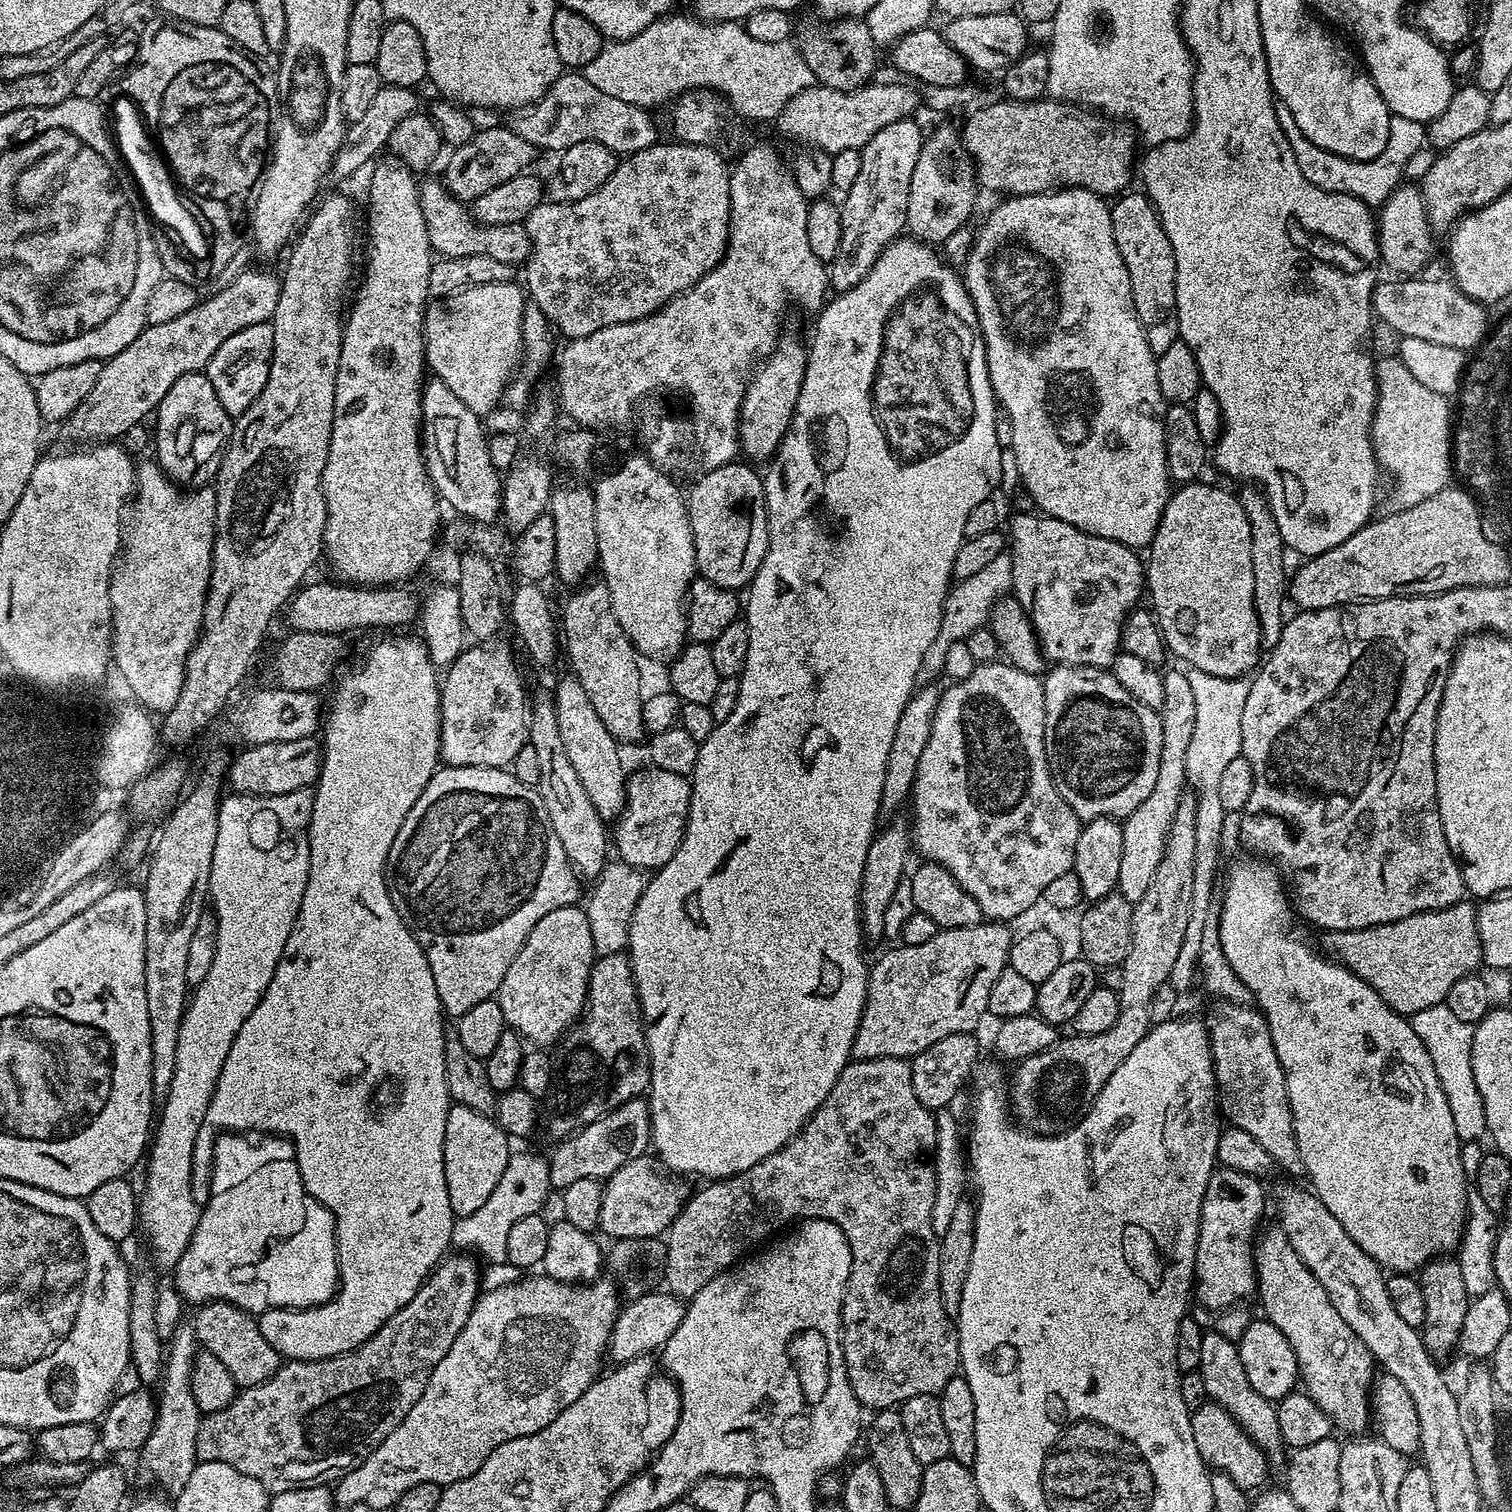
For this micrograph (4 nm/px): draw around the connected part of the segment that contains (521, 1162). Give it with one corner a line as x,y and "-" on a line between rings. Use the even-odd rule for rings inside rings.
516,1151
511,1153
498,1185
494,1186
485,1205
474,1214
457,1217
453,1221
451,1245
475,1252
481,1259
484,1257
490,1262
505,1263
507,1235
511,1227
521,1218
539,1215
551,1192
549,1166
545,1157

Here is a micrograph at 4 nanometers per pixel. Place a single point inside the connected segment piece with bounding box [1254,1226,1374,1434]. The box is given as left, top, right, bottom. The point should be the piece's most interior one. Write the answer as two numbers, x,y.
1335,1365

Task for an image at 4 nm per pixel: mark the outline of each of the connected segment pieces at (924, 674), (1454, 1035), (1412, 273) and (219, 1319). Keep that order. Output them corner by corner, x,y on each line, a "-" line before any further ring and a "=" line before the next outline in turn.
1005,554
994,558
994,562
989,562
983,570
974,574
974,578
966,578
953,583
948,589
948,597
944,599
944,617
942,626
938,630
938,638
930,642
928,649
924,651
922,666
916,675
917,685
923,686
939,681
939,676
944,672
946,654
950,654
950,646
963,644
980,627
987,625
992,618
992,607
997,600
1005,594
1012,592
1012,557
=
1445,1003
1418,1010
1411,1016
1410,1023
1414,1034
1422,1038
1426,1054
1430,1054
1430,1062
1434,1062
1434,1074
1438,1074
1438,1082
1442,1082
1446,1102
1450,1102
1450,1114
1454,1114
1454,1130
1458,1130
1458,1138
1462,1142
1483,1141
1488,1127
1482,1098
1472,1081
1473,1025
1462,1022
=
1416,186
1404,187
1397,187
1392,197
1379,209
1380,259
1383,267
1388,267
1392,274
1412,278
1425,271
1423,268
1427,266
1432,250
1434,229
1428,222
1428,205
1423,191
=
209,1300
195,1309
196,1317
190,1320
196,1331
196,1339
203,1351
214,1354
222,1366
234,1378
237,1389
253,1388
266,1382
278,1371
282,1363
279,1352
262,1338
259,1319
251,1312
243,1312
238,1306
228,1304
225,1300

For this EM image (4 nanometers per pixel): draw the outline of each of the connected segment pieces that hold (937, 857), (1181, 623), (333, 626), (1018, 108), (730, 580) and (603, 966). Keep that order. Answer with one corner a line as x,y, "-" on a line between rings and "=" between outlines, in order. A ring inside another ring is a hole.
984,662
977,663
976,669
972,671
965,680
958,680
949,683
949,688
946,687
941,691
940,701
938,706
934,710
934,722
930,726
930,740
926,742
926,748
922,750
922,756
918,758
918,770
916,771
916,777
912,783
912,794
910,797
910,805
912,804
912,816
910,815
910,835
915,851
921,852
925,861
940,864
946,870
950,870
950,874
954,874
954,878
958,882
958,886
962,886
962,890
966,890
966,894
970,894
970,898
974,898
974,902
978,902
978,906
982,910
982,914
985,918
992,922
1012,922
1015,916
1020,916
1023,912
1028,912
1037,903
1041,903
1046,885
1050,882
1054,882
1067,872
1073,871
1076,867
1076,847
1078,846
1078,834
1082,827
1082,821
1080,817
1074,814
1074,810
1070,810
1070,806
1062,798
1062,794
1058,794
1058,790
1054,786
1052,781
1052,775
1050,774
1050,766
1048,765
1048,759
1046,758
1046,750
1044,749
1044,727
1046,726
1046,702
1044,701
1044,681
1037,673
1027,672
1026,670
1018,670
1012,664
1007,662
999,662
1000,664
984,664
=
1204,483
1177,487
1169,495
1158,530
1146,552
1146,596
1152,599
1151,611
1160,623
1160,632
1171,655
1173,652
1178,659
1185,660
1186,665
1206,674
1226,679
1244,678
1262,660
1258,614
1254,610
1250,522
1235,491
1227,492
=
308,582
293,595
286,605
288,628
293,632
314,631
319,634
339,636
352,632
355,628
388,628
384,630
404,630
407,624
414,625
421,615
421,597
410,592
406,586
353,586
347,582
332,584
312,584
=
1000,98
997,104
988,104
970,113
962,127
962,143
964,151
972,157
979,187
1004,192
1000,194
1008,196
1033,196
1062,188
1085,188
1095,196
1116,198
1129,187
1132,163
1138,160
1138,136
1127,123
1113,123
1087,107
1051,98
1029,101
=
740,463
723,464
703,473
697,479
700,481
686,492
696,571
714,586
733,590
747,589
758,566
762,566
762,558
768,553
768,511
764,505
764,481
761,473
752,469
755,467
751,463
=
623,951
606,954
593,963
588,975
588,1003
582,1019
560,1037
554,1048
550,1098
542,1104
549,1134
567,1138
590,1122
598,1122
610,1110
643,1097
649,1082
648,1047
632,963

